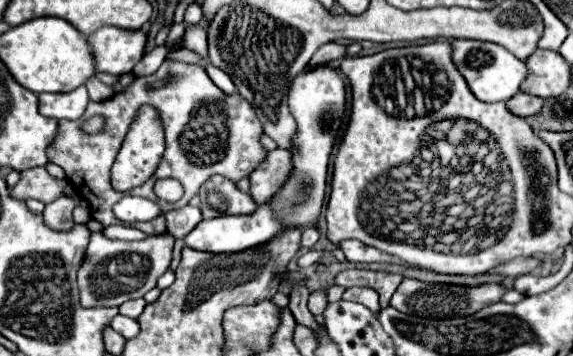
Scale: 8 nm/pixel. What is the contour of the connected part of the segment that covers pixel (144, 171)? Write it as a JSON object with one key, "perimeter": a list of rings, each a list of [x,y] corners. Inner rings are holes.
{"perimeter":[[[142,107],[122,143],[122,149],[120,149],[114,165],[112,165],[112,187],[116,191],[130,191],[130,189],[146,183],[154,175],[154,171],[162,159],[162,153],[164,153],[164,129],[158,119],[158,113],[152,107]]]}

